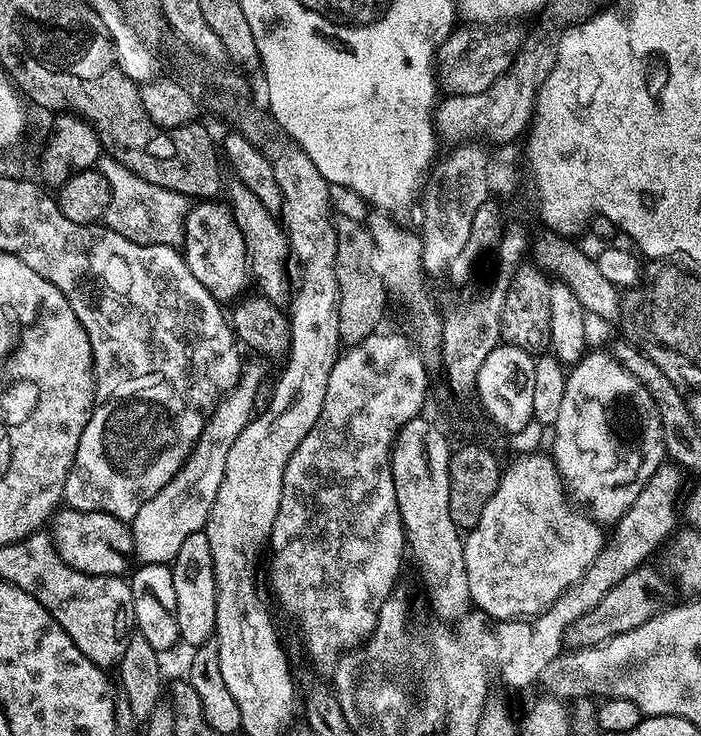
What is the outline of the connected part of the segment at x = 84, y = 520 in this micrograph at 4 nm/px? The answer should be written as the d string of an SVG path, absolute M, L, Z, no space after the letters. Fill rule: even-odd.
M61 507L51 517L50 535L62 562L87 576L124 576L129 571L128 556L130 560L133 555L132 530L125 521L110 514Z

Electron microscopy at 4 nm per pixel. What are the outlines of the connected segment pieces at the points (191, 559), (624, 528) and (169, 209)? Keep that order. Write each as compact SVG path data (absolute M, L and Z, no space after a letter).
M195 532L182 542L182 547L170 565L172 585L176 599L176 621L180 640L189 646L204 644L213 639L216 631L216 579L214 578L214 558L210 554L210 542L206 534Z
M663 464L651 476L650 482L642 488L630 510L618 520L614 526L613 535L609 535L598 558L587 568L582 576L572 587L559 595L551 604L544 618L534 621L503 621L504 648L508 648L508 656L512 658L512 680L509 687L519 689L530 684L535 685L542 674L543 667L552 662L562 650L564 631L569 625L577 621L584 614L589 613L614 588L622 579L635 572L647 560L654 550L659 551L661 546L673 535L677 529L678 509L682 490L683 471L672 464Z
M106 154L101 155L98 170L106 178L106 182L110 182L110 206L106 206L103 218L107 228L122 234L122 238L135 244L157 244L171 248L183 245L184 223L190 207L189 197L162 186L154 186L154 182L146 182L146 178L138 178L138 174L126 170L126 166Z

